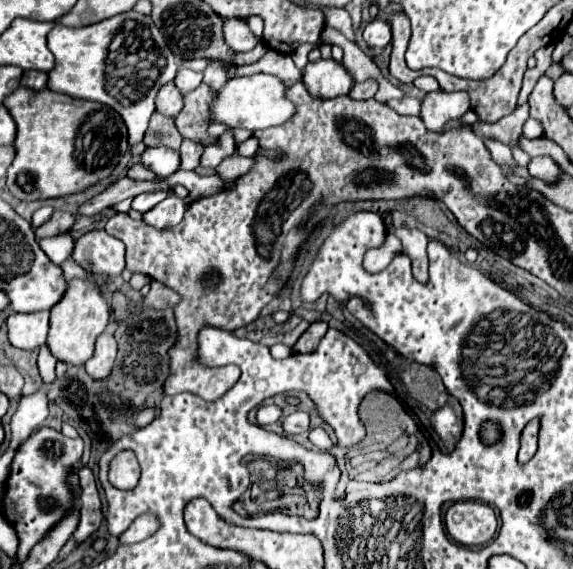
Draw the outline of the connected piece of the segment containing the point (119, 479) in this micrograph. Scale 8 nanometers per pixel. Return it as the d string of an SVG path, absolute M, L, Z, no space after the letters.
M121 451L116 465L109 465L109 481L117 489L133 489L140 479L140 466L132 451Z

